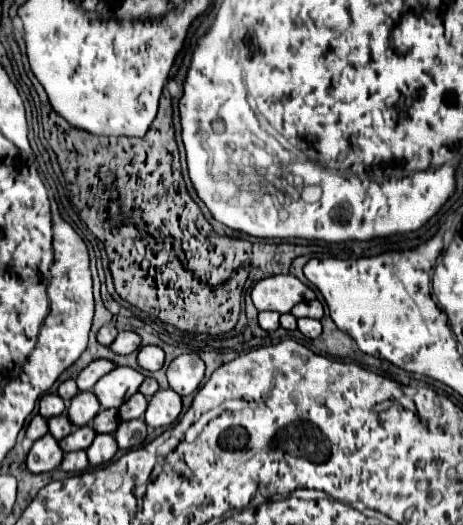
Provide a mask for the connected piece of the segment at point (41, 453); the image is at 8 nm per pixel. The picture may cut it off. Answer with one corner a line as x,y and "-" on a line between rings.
46,434
38,442
34,442
34,446
28,454
26,466
32,474
50,472
50,470
60,466
62,456
64,456
64,452
58,448
58,442
50,434

